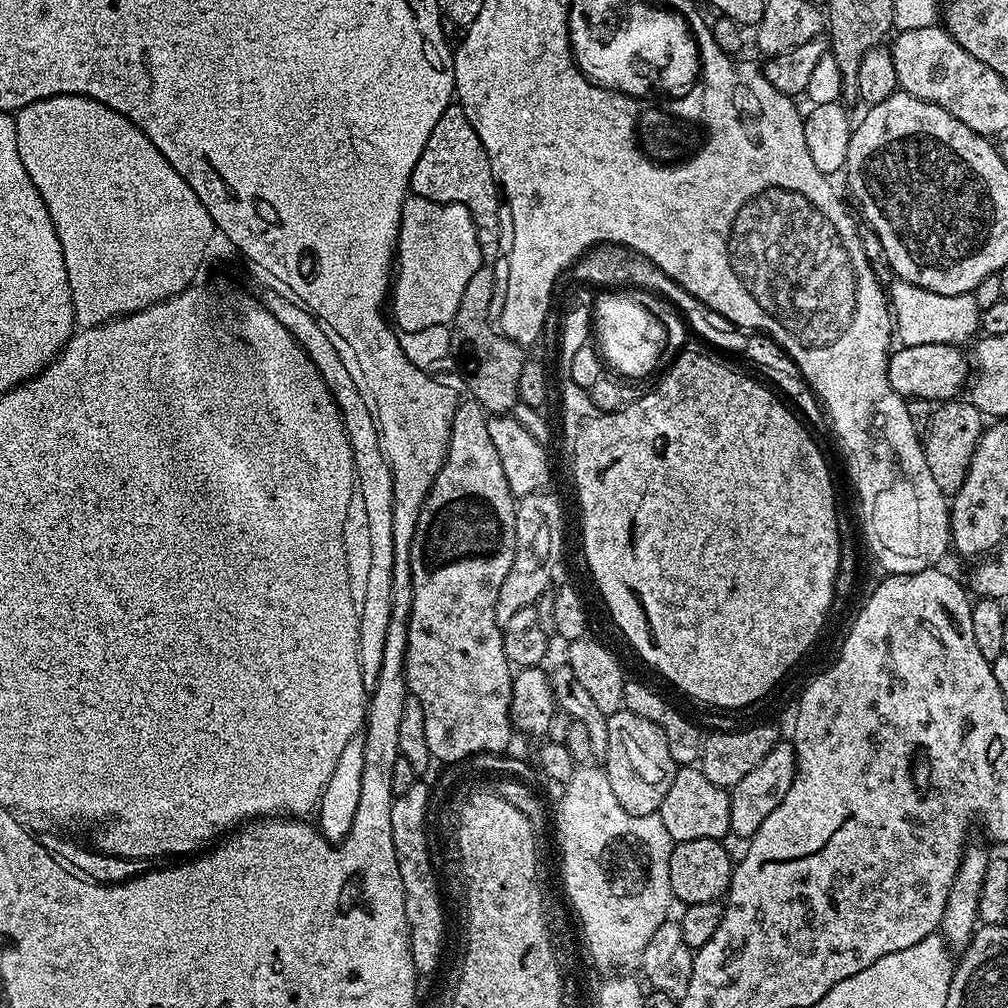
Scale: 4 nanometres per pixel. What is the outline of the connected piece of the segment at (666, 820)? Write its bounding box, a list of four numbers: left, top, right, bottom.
[659,766,730,844]

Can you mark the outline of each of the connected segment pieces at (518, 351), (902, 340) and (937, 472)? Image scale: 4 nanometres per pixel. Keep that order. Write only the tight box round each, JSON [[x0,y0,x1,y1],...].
[[454,266,526,414],[886,278,982,347],[922,398,986,498]]

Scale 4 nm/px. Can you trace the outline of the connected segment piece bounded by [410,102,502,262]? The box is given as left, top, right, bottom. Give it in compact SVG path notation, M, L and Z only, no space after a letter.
M459 103L449 104L448 109L438 118L434 130L430 130L430 138L426 138L426 146L418 158L412 171L410 192L413 196L432 199L438 203L460 203L470 212L474 226L477 228L477 238L480 243L481 254L485 261L490 262L500 248L500 212L502 216L502 192L496 183L496 176L490 166L490 158L466 114Z

